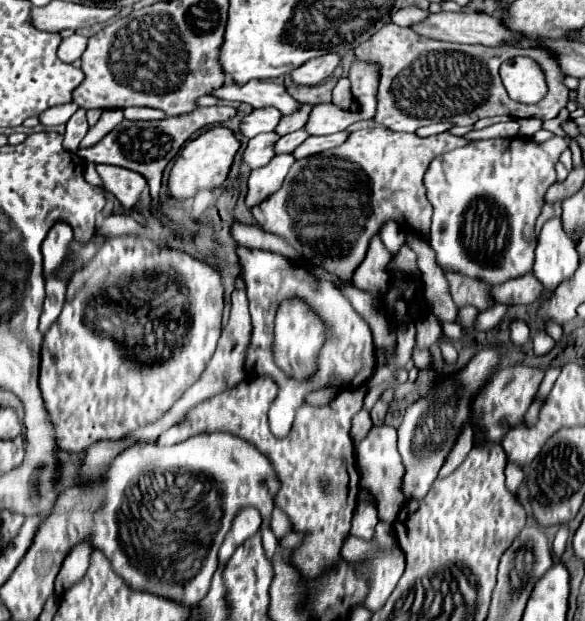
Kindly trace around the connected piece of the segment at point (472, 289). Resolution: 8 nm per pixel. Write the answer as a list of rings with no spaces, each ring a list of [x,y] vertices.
[[[447,271],[445,275],[449,279],[451,295],[457,307],[463,307],[469,303],[469,305],[475,305],[479,311],[483,311],[493,305],[489,299],[489,285],[485,281],[477,281],[473,277],[463,277],[463,275],[453,275]]]

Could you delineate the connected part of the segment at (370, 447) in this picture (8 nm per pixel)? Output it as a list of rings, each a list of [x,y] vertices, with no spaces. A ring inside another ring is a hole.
[[[375,425],[367,433],[367,437],[355,445],[355,457],[357,457],[356,469],[360,476],[360,484],[371,484],[371,486],[361,487],[369,490],[371,495],[375,497],[379,521],[393,523],[397,519],[397,513],[405,505],[405,495],[401,489],[405,466],[397,448],[397,431],[389,425]],[[363,463],[365,466],[361,466]]]

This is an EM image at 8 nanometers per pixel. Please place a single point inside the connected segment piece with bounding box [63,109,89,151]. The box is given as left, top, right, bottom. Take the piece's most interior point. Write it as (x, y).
(76, 131)

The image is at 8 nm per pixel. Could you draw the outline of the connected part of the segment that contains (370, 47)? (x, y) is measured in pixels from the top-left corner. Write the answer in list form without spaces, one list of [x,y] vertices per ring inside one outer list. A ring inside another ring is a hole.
[[[395,23],[383,25],[371,39],[355,49],[355,55],[363,63],[379,65],[377,87],[377,113],[375,123],[393,131],[413,133],[423,125],[451,121],[455,125],[473,125],[483,117],[507,115],[507,117],[537,117],[553,119],[567,105],[567,87],[563,87],[563,73],[555,65],[555,59],[541,49],[521,49],[521,55],[531,57],[543,69],[547,81],[547,95],[533,105],[511,101],[501,85],[499,65],[511,57],[517,57],[517,49],[483,49],[481,45],[459,45],[431,37],[417,35],[413,29],[399,27]]]

